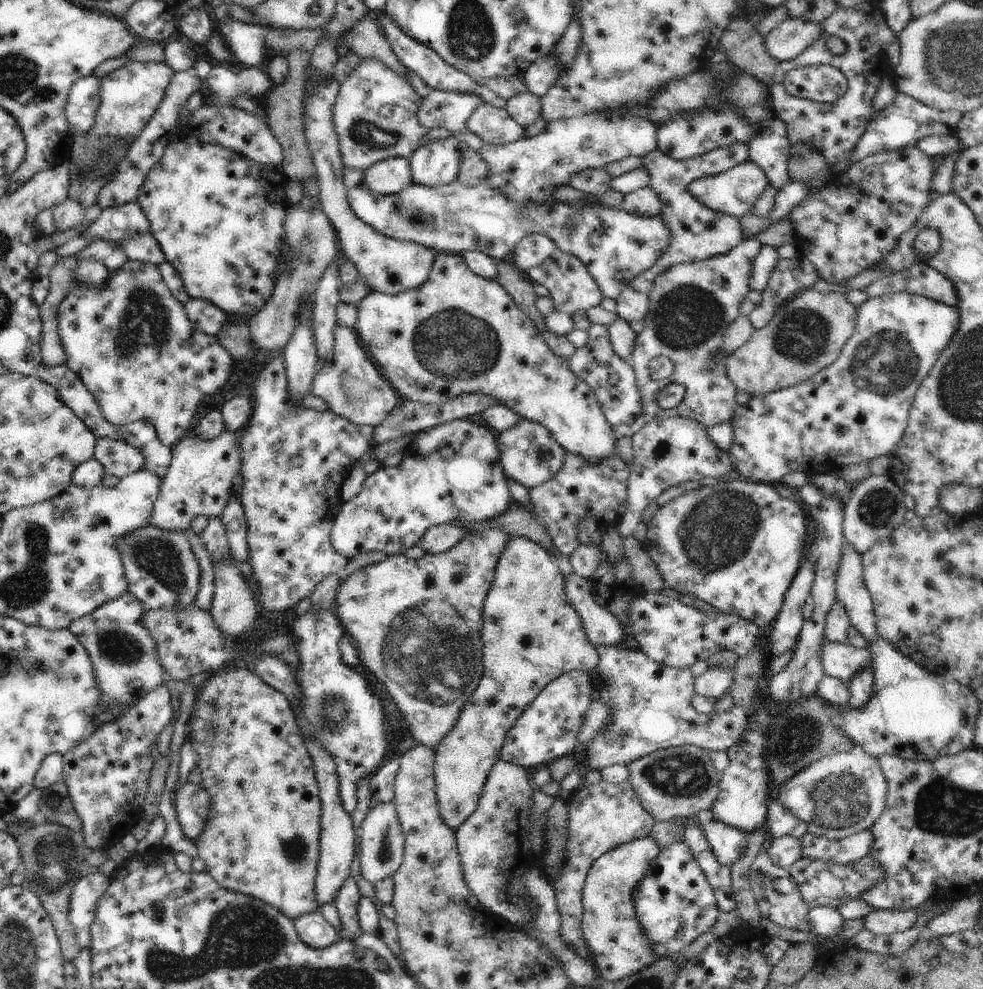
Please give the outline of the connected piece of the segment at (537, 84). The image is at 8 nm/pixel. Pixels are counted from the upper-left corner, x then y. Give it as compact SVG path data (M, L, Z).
M549 53L534 62L524 73L523 82L527 90L542 98L559 78L559 56Z

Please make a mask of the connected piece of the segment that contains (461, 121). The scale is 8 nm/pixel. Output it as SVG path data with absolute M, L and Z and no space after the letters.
M431 90L420 106L418 117L428 129L444 127L461 133L468 118L484 100L474 93Z

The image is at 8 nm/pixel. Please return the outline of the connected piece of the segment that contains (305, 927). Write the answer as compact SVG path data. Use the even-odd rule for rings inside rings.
M317 911L302 914L298 919L293 920L293 924L300 939L316 949L324 949L342 939Z

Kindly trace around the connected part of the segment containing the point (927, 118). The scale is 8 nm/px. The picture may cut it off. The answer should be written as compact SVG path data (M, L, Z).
M897 92L894 101L882 111L879 111L869 122L864 135L858 140L848 161L851 166L858 163L866 156L879 151L894 151L904 148L916 147L917 143L931 135L953 136L963 118L962 111L947 109L942 111L936 107L923 104L913 97L902 92Z

